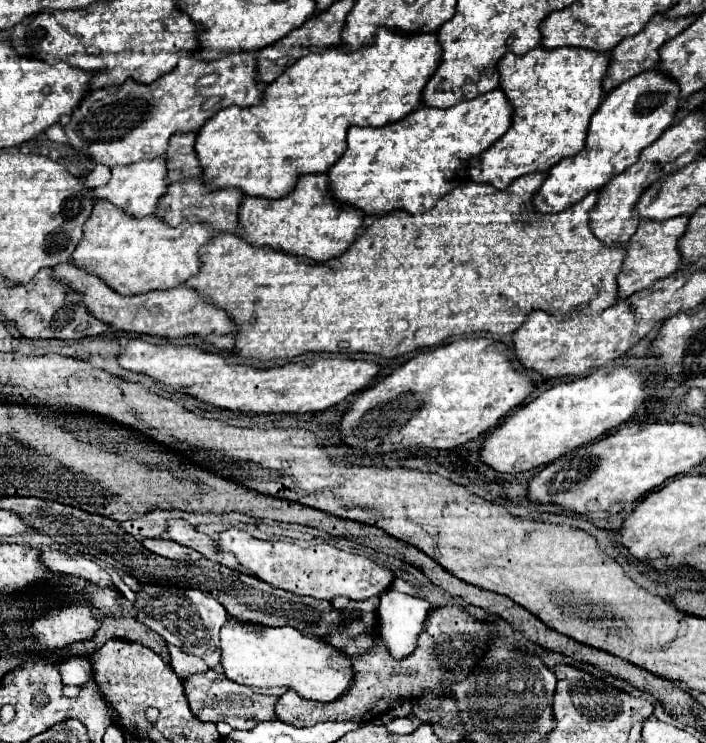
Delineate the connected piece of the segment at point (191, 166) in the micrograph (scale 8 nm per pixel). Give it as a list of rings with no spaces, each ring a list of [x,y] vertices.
[[[182,132],[170,138],[170,148],[166,152],[170,184],[182,178],[198,178],[202,174],[202,166],[196,156],[194,144],[196,144],[196,132]]]

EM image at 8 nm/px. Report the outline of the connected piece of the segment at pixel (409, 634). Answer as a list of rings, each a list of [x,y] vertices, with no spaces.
[[[396,590],[380,596],[380,636],[394,658],[404,658],[416,648],[416,638],[428,616],[428,608],[430,604],[424,598]]]

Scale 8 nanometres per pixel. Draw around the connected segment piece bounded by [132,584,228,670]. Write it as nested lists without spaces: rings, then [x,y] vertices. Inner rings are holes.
[[[140,584],[132,608],[136,610],[138,622],[158,632],[166,642],[182,648],[188,654],[200,656],[212,670],[220,670],[218,632],[228,620],[226,608],[220,602],[214,602],[214,598],[206,598],[202,590],[162,584]]]

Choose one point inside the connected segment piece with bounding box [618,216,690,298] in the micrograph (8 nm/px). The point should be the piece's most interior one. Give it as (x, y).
(653, 254)

